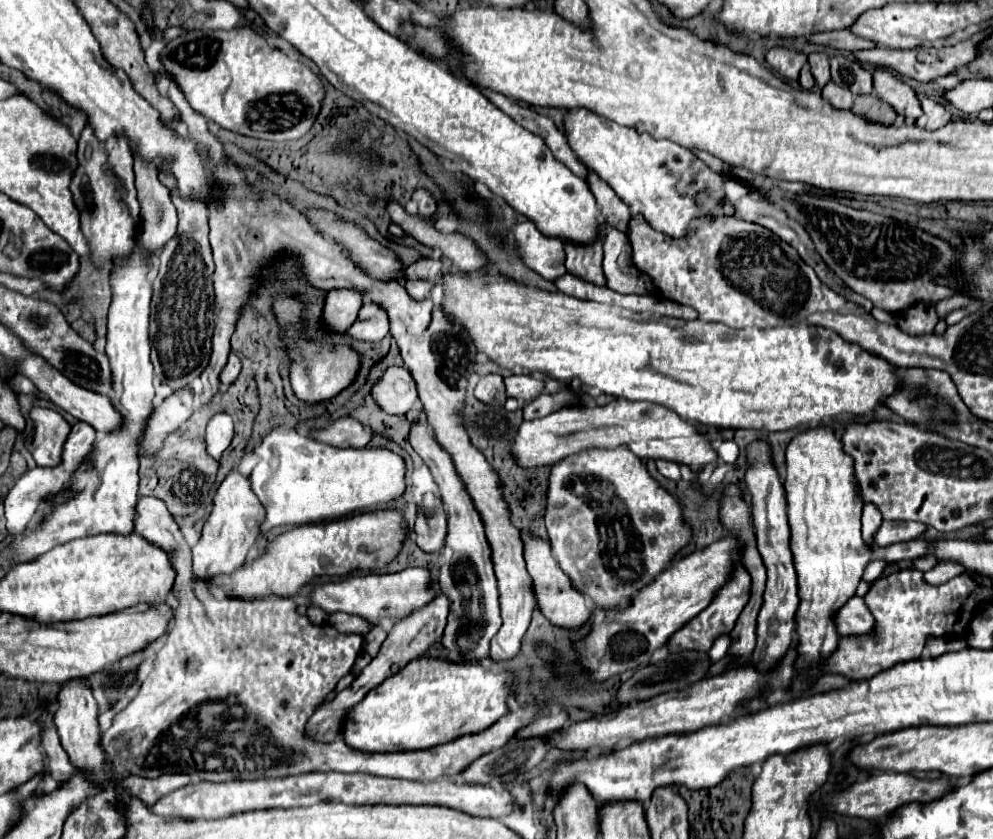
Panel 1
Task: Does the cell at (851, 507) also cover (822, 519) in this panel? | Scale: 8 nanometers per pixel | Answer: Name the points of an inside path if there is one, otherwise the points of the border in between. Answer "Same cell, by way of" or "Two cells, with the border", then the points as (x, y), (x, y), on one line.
Same cell, by way of (836, 509)

